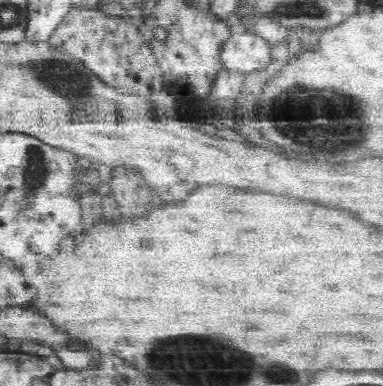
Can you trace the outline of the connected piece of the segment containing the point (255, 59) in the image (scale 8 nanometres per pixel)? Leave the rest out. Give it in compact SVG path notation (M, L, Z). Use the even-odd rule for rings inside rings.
M252 30L233 34L224 44L220 57L224 67L249 73L262 70L271 62L271 43Z

